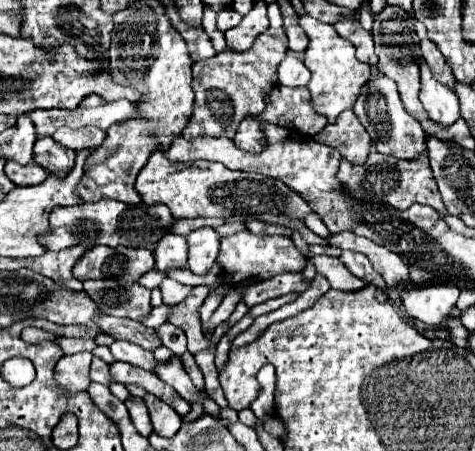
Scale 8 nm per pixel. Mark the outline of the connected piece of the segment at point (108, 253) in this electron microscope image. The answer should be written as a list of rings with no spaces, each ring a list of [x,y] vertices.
[[[94,246],[76,262],[72,274],[82,282],[88,278],[120,278],[122,282],[138,282],[140,276],[152,268],[154,256],[150,250]]]

